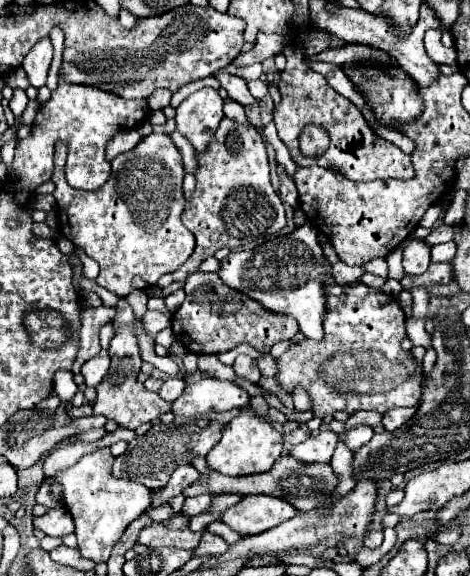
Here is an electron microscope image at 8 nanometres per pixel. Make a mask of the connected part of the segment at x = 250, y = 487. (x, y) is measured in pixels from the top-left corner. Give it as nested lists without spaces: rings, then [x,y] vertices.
[[[283,455],[275,461],[275,465],[265,471],[265,473],[255,473],[255,475],[243,475],[243,477],[227,477],[221,475],[213,469],[209,469],[209,473],[201,475],[199,481],[191,483],[191,487],[183,489],[185,497],[195,497],[201,493],[209,493],[209,495],[223,495],[223,493],[237,493],[237,495],[271,495],[271,497],[279,497],[285,499],[287,503],[291,503],[297,511],[307,511],[317,507],[325,497],[329,497],[337,487],[337,477],[333,479],[333,469],[331,465],[325,463],[315,463],[315,465],[305,465],[305,463],[297,463],[297,459],[293,459],[291,455]]]

